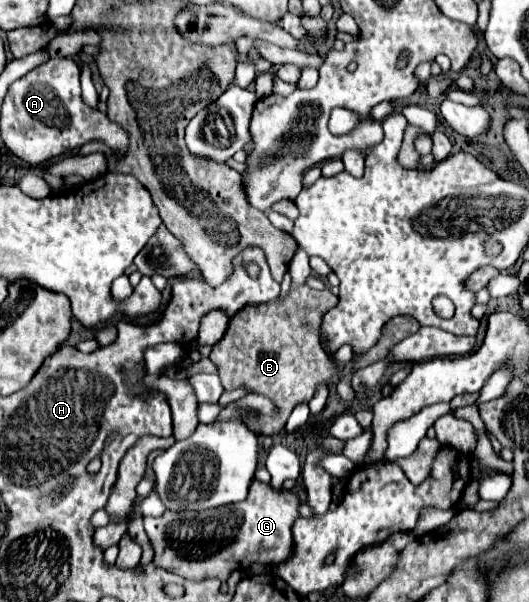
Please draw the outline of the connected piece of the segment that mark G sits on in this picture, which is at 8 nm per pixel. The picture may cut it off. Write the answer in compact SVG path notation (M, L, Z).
M253 480L245 500L237 504L225 504L221 508L211 508L205 512L173 512L165 510L159 518L145 518L145 532L153 544L153 564L165 570L171 570L189 580L207 580L219 578L227 580L233 570L247 570L251 564L277 566L283 564L293 554L293 522L299 518L299 496L285 488L273 488L261 480Z

